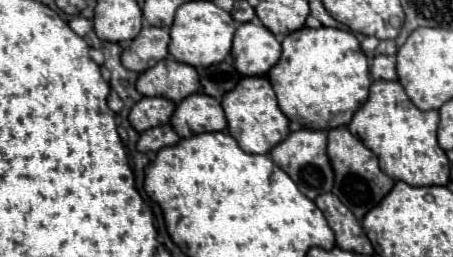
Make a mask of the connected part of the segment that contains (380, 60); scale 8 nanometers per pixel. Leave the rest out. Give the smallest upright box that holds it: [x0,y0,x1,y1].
[371,54,397,80]

